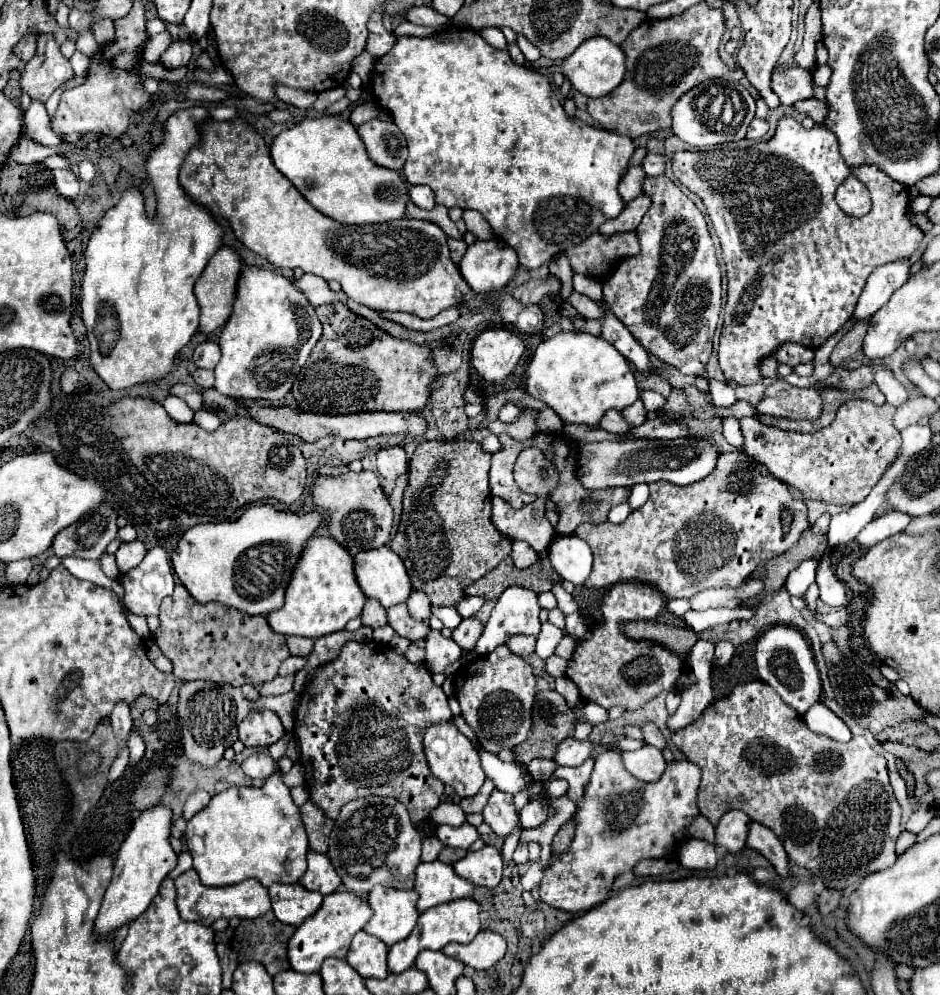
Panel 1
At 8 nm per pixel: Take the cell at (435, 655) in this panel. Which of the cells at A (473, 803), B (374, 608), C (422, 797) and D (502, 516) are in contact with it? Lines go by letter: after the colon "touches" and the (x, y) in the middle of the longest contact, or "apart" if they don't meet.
A: apart
B: apart
C: touches (428, 668)
D: apart

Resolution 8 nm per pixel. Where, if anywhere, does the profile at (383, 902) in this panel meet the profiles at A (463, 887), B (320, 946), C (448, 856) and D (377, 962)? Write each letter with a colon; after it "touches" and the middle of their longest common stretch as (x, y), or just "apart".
A: touches (417, 900)
B: touches (371, 910)
C: apart
D: touches (376, 937)

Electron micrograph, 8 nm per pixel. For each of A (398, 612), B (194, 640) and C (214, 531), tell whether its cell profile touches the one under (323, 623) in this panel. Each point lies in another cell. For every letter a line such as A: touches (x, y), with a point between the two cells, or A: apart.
A: apart
B: touches (273, 629)
C: touches (290, 577)

